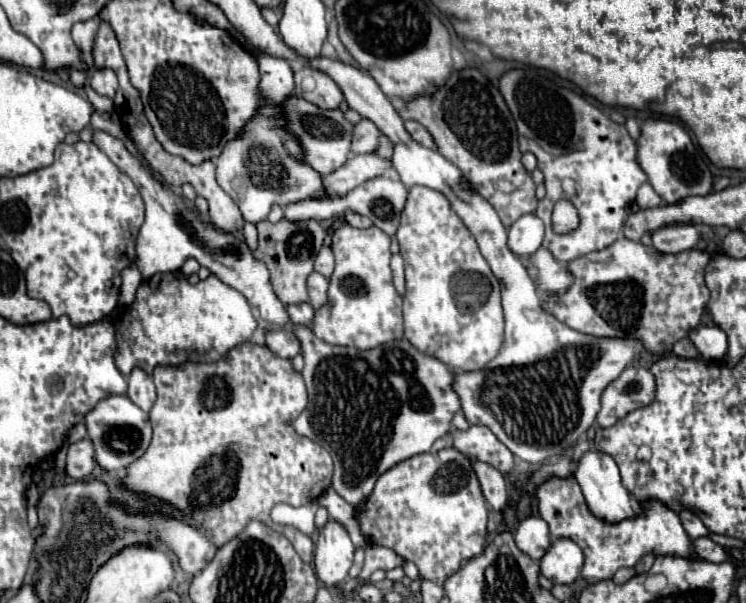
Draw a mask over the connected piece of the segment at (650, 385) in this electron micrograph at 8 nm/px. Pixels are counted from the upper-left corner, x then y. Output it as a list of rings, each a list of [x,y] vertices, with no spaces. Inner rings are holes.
[[[628,367],[624,373],[612,381],[602,393],[602,409],[596,423],[600,427],[612,427],[616,421],[626,417],[638,407],[652,403],[652,393],[656,385],[652,373],[644,367]]]

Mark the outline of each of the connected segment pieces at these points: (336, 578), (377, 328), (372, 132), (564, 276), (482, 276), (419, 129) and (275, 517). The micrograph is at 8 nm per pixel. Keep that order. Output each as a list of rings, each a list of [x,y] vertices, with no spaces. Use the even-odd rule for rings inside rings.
[[[328,521],[320,529],[314,551],[314,571],[326,587],[334,587],[348,577],[354,545],[338,521]]]
[[[344,225],[332,235],[330,247],[336,257],[336,269],[330,277],[328,305],[314,309],[314,319],[312,319],[314,335],[330,345],[346,345],[356,349],[372,349],[372,345],[382,345],[384,341],[402,337],[402,297],[398,295],[392,283],[388,235],[376,227],[354,229],[350,225]]]
[[[362,119],[352,129],[352,145],[350,145],[352,153],[372,153],[378,145],[378,137],[380,131],[376,129],[376,125],[368,119]]]
[[[540,247],[532,255],[532,265],[538,269],[538,289],[548,293],[564,293],[572,285],[572,275],[566,271],[566,265],[556,261],[548,249]]]
[[[414,185],[408,189],[408,199],[402,211],[400,229],[396,233],[400,255],[406,267],[404,293],[404,337],[422,353],[446,363],[456,371],[484,369],[496,357],[504,339],[504,317],[500,305],[500,283],[482,257],[476,239],[466,229],[450,201],[430,187]]]
[[[406,121],[404,125],[406,125],[406,131],[410,133],[410,137],[412,137],[416,143],[420,143],[420,145],[424,145],[424,147],[430,147],[430,149],[436,149],[430,133],[428,133],[420,123],[416,123],[416,121]]]
[[[310,501],[302,507],[290,507],[290,505],[276,505],[272,509],[272,521],[276,523],[284,523],[284,525],[292,525],[296,529],[300,529],[306,535],[314,533],[314,513],[318,509],[318,501]]]

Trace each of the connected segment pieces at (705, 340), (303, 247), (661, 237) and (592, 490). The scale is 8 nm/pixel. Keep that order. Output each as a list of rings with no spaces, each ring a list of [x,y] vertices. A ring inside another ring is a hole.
[[[700,325],[688,333],[688,339],[696,345],[700,357],[708,363],[720,361],[726,355],[728,341],[726,341],[726,333],[720,327]]]
[[[280,219],[278,223],[270,223],[270,221],[260,221],[256,223],[258,229],[258,247],[254,251],[254,259],[262,261],[268,271],[270,271],[270,283],[274,287],[276,297],[284,303],[284,305],[292,305],[292,303],[306,303],[308,301],[308,293],[306,293],[306,277],[308,273],[312,273],[312,265],[314,265],[314,257],[320,251],[320,245],[324,243],[324,229],[320,227],[318,221],[308,219],[308,221],[288,221],[288,219]]]
[[[668,225],[652,235],[652,247],[660,253],[682,253],[692,249],[700,239],[696,225]]]
[[[594,449],[592,451],[586,451],[580,457],[580,461],[578,461],[578,469],[576,469],[574,477],[580,483],[582,493],[584,493],[586,501],[588,501],[588,507],[590,507],[590,511],[596,517],[606,519],[606,521],[622,521],[624,517],[636,515],[634,513],[634,505],[632,505],[632,499],[630,499],[630,493],[622,485],[618,465],[616,465],[616,461],[608,453],[594,451]]]

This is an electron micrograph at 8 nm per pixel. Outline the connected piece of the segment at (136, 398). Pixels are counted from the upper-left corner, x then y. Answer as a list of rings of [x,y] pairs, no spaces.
[[[134,369],[128,377],[128,397],[144,411],[150,411],[152,403],[156,401],[156,387],[148,373],[142,369]]]

